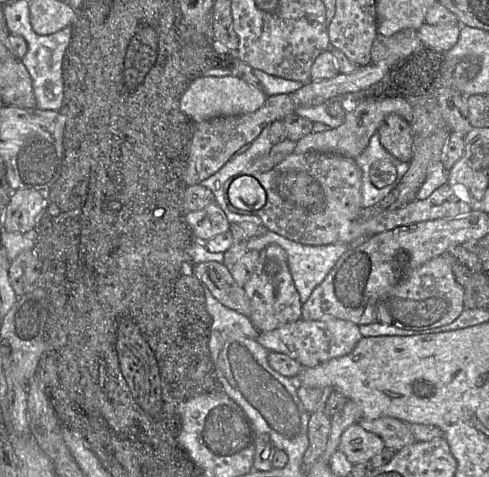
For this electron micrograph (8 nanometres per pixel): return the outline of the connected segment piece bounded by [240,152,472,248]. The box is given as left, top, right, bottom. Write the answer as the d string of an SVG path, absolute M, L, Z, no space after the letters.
M267 153L249 163L240 174L253 176L266 191L267 199L265 205L256 212L251 212L261 218L261 226L265 226L270 231L306 245L347 243L353 248L375 234L398 226L444 217L462 216L472 210L468 202L467 192L465 192L467 190L463 189L465 187L461 184L450 185L447 182L425 199L414 199L389 212L371 218L362 218L362 209L365 207L362 205L361 170L355 159L335 153Z

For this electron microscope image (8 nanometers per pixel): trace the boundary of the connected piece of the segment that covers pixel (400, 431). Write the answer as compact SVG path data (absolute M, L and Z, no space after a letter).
M394 417L362 418L358 423L364 429L378 435L385 446L394 451L400 451L402 448L416 442L408 424Z

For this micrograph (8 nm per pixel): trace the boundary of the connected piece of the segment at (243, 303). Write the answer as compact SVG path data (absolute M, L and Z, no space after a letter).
M205 261L196 264L196 273L213 297L222 305L244 316L250 316L250 300L229 268L221 262Z

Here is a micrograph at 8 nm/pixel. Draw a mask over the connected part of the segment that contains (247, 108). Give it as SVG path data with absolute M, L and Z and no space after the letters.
M200 76L187 88L180 100L181 110L196 123L219 115L239 115L258 110L266 101L262 89L250 86L238 76Z

